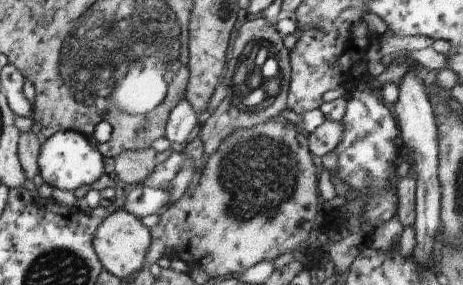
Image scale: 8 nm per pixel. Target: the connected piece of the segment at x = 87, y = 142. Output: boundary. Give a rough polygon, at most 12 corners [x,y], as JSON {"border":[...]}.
{"border":[[56,131],[39,146],[38,172],[73,191],[102,174],[97,143]]}

